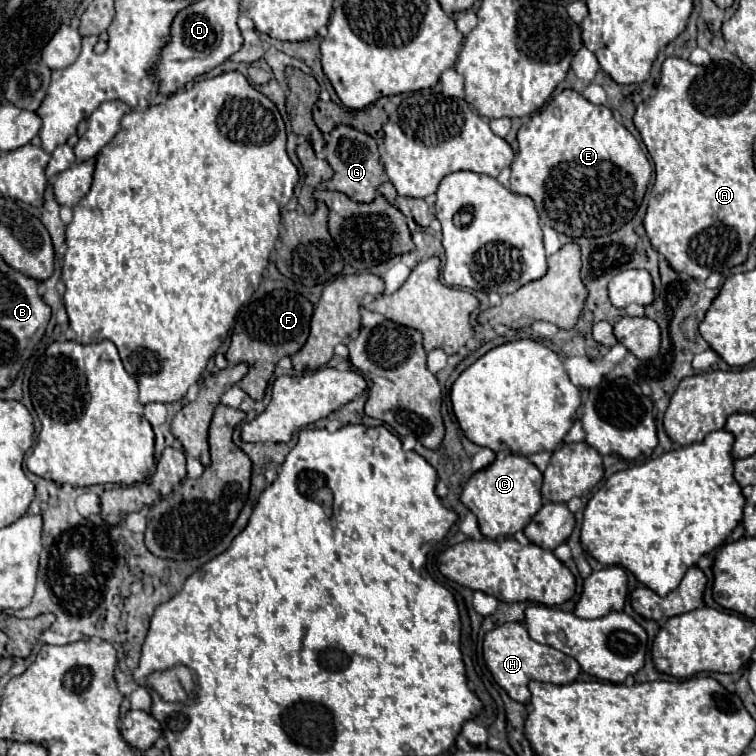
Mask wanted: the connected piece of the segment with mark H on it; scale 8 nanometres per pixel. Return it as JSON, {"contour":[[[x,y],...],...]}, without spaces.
{"contour":[[[504,623],[492,631],[486,633],[484,637],[484,661],[496,679],[500,687],[506,689],[506,693],[518,701],[518,703],[528,703],[530,701],[530,691],[528,683],[534,681],[544,681],[544,683],[554,683],[554,685],[566,685],[576,681],[580,673],[580,665],[574,657],[564,655],[562,651],[540,645],[534,639],[530,639],[524,623]]]}

